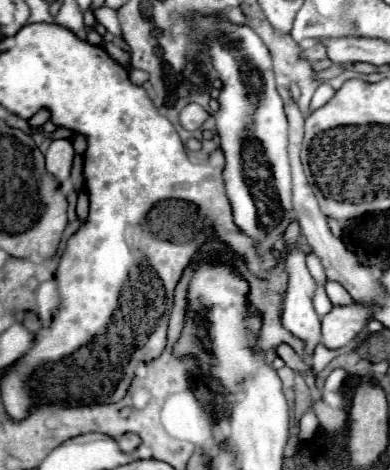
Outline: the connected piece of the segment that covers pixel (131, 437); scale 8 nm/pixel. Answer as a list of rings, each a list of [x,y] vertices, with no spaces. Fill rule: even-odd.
[[[125,434],[125,436],[119,440],[119,448],[121,448],[125,454],[133,454],[139,444],[141,444],[141,438],[139,438],[137,434]]]

